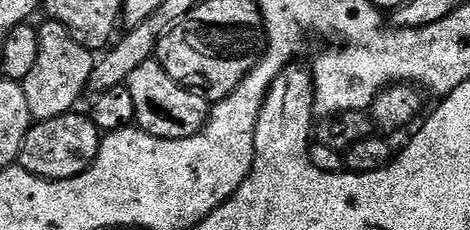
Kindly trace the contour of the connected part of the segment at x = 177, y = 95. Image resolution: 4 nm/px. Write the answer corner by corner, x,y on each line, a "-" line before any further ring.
155,58
142,62
142,66
138,66
134,74
130,74
127,86
134,98
135,127
154,138
190,138
202,131
208,120
210,101
196,92
191,92
186,86
174,82
174,78
166,74
160,61

